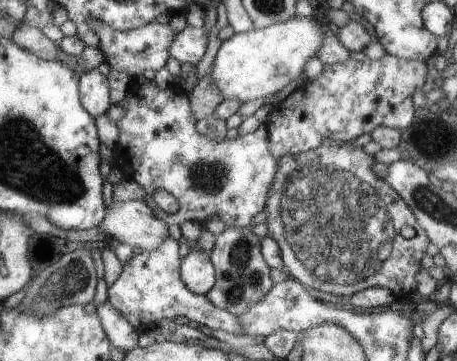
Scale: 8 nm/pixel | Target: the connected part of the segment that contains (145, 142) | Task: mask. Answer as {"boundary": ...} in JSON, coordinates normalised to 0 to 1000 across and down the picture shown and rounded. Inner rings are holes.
{"boundary":[[[319,224],[315,238],[302,235],[293,260],[276,252],[274,269],[258,291],[269,294],[274,313],[254,338],[260,377],[247,416],[249,460],[260,468],[267,493],[284,496],[311,518],[317,532],[311,557],[365,629],[374,620],[392,626],[411,609],[446,623],[468,593],[477,596],[492,629],[536,629],[565,584],[575,582],[606,457],[586,410],[586,368],[578,346],[505,388],[490,382],[481,393],[460,393],[429,366],[431,332],[416,305],[411,260],[385,233],[350,249],[335,224]],[[337,526],[363,526],[376,537],[387,554],[387,584],[370,596],[357,590],[330,551]]]}

